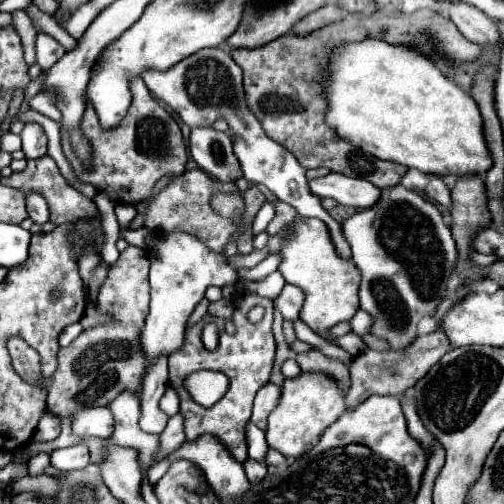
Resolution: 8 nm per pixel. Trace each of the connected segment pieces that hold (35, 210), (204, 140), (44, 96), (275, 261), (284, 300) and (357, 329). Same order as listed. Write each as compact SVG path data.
M26 194L26 206L28 206L28 214L34 222L42 224L42 222L48 222L48 208L46 206L46 200L42 198L42 194Z
M212 126L190 130L190 154L204 172L220 182L234 182L242 176L230 136L226 132L216 132Z
M40 92L30 100L30 108L42 112L44 116L52 118L56 122L60 122L61 113L54 106L54 94L52 92Z
M272 254L272 256L268 256L266 260L262 260L258 266L254 266L254 268L242 268L242 270L238 270L238 274L240 274L240 278L242 280L262 280L262 278L266 278L270 272L274 272L276 268L280 266L280 254Z
M286 284L282 288L282 292L280 292L280 296L276 298L274 306L282 312L284 320L292 320L294 322L294 320L298 320L298 314L302 310L302 298L304 298L304 294L298 290L298 286Z
M358 310L356 318L352 318L350 324L352 324L352 332L358 334L358 336L362 336L362 334L368 334L368 330L372 326L372 318L364 310Z

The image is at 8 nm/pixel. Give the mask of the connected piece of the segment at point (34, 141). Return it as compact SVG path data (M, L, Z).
M36 122L26 124L20 136L22 136L22 152L26 154L26 158L42 158L42 156L46 156L48 138L46 138L40 124L36 124Z

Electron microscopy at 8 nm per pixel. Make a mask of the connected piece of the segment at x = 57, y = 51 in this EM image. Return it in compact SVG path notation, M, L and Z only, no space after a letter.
M38 34L36 38L36 62L42 70L48 70L52 64L56 64L66 50L48 34Z

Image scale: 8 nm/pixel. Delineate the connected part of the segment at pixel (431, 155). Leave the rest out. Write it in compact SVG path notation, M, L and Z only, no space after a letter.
M362 40L362 42L354 42L354 44L348 44L348 46L342 46L336 50L334 54L334 62L330 62L330 74L328 74L330 82L326 86L326 96L328 96L328 112L326 112L326 124L332 126L338 136L342 136L344 140L348 140L350 144L358 146L360 150L380 158L380 160L390 160L390 162L398 162L406 168L416 168L420 172L426 172L426 174L434 174L434 176L484 176L486 170L490 170L490 166L494 164L492 158L490 158L490 150L486 146L486 140L484 140L484 122L482 122L482 116L480 116L480 110L478 110L478 104L474 102L474 98L464 92L460 86L456 86L452 80L448 80L430 60L426 60L422 54L418 56L414 50L406 48L406 46L392 46L392 44L386 44L384 40Z

